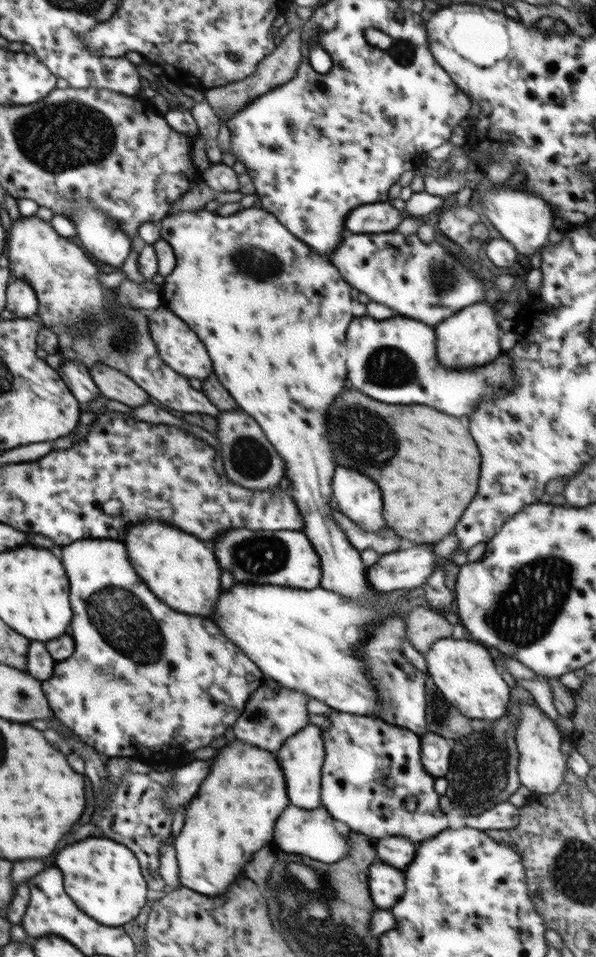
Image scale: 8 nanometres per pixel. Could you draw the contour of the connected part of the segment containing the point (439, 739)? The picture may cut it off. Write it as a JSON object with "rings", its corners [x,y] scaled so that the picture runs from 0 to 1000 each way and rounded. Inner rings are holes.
{"rings":[[[725,764],[706,769],[706,795],[727,812],[745,812],[753,806],[755,788],[755,777],[743,769]]]}

